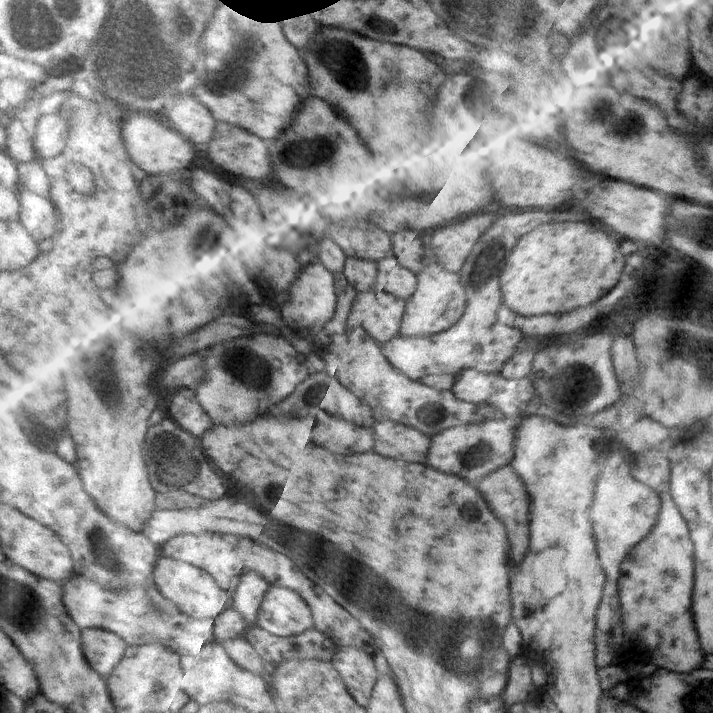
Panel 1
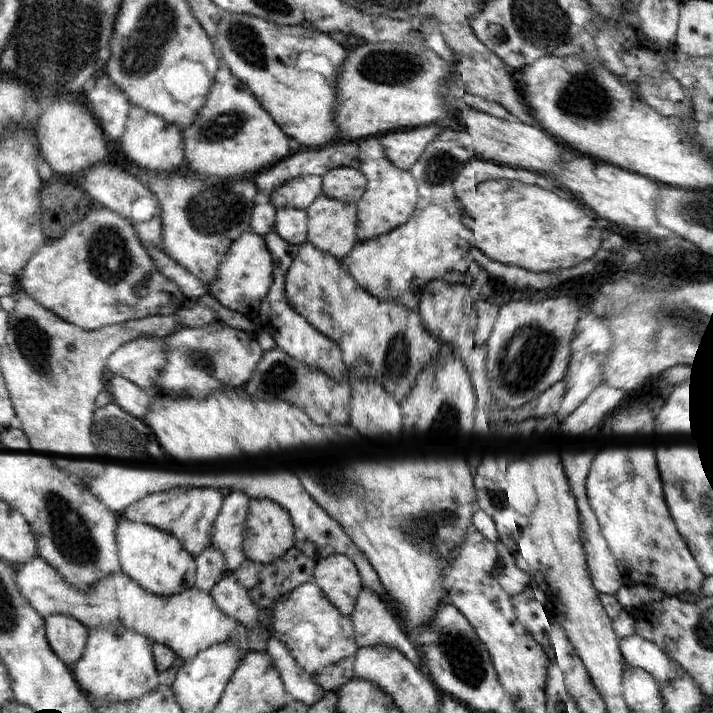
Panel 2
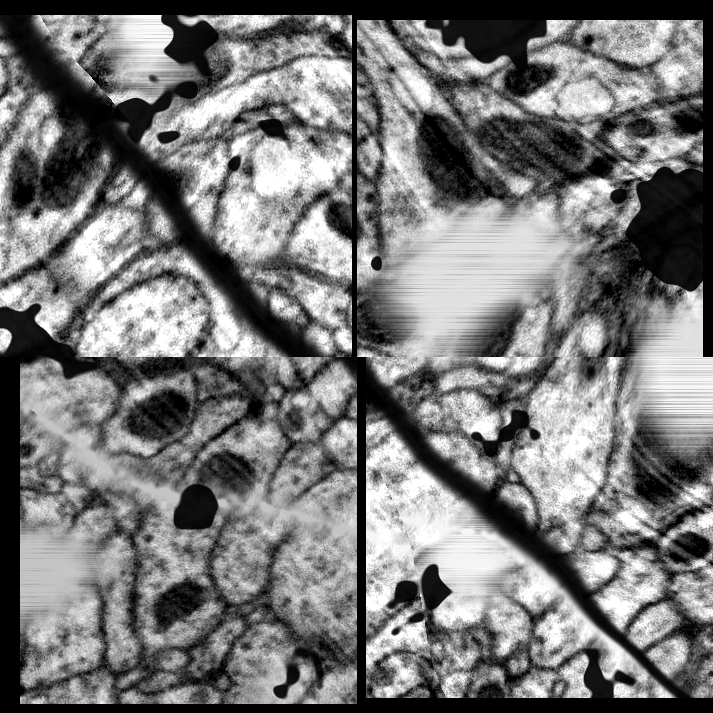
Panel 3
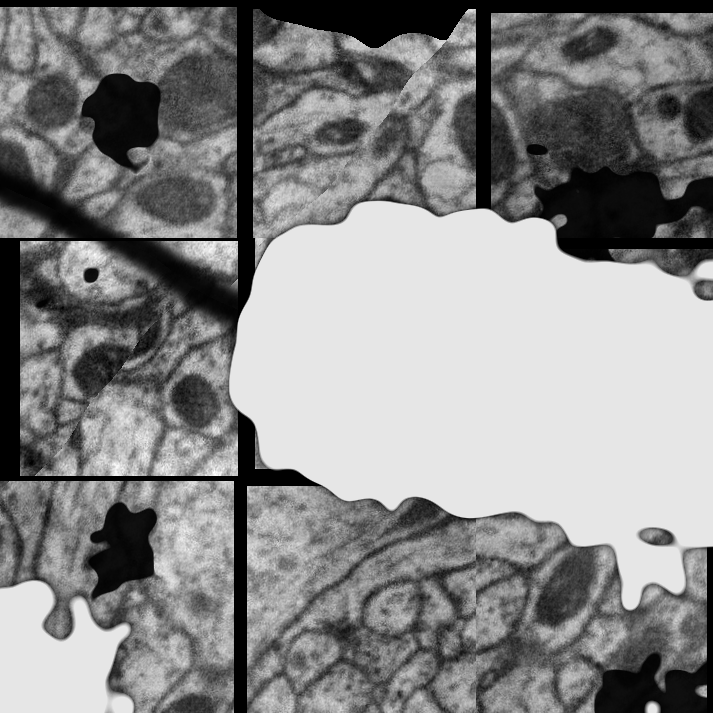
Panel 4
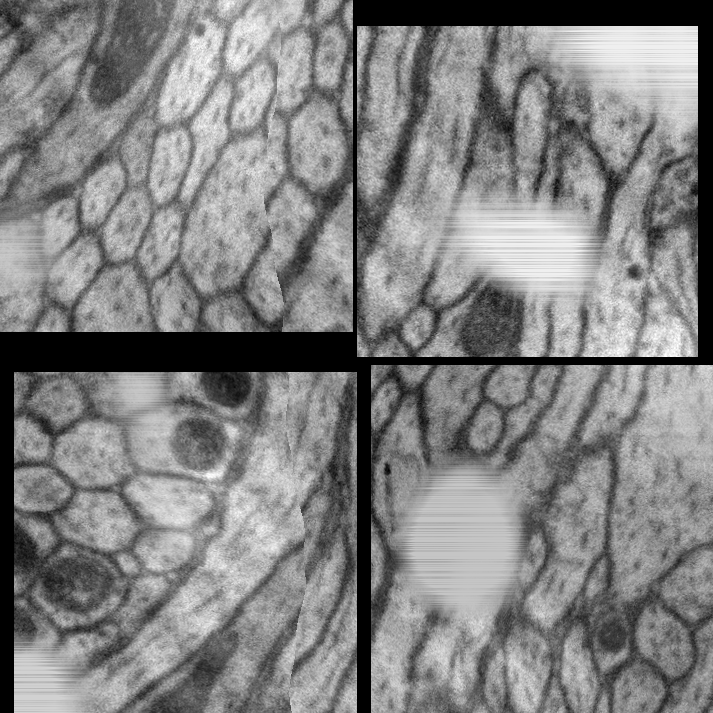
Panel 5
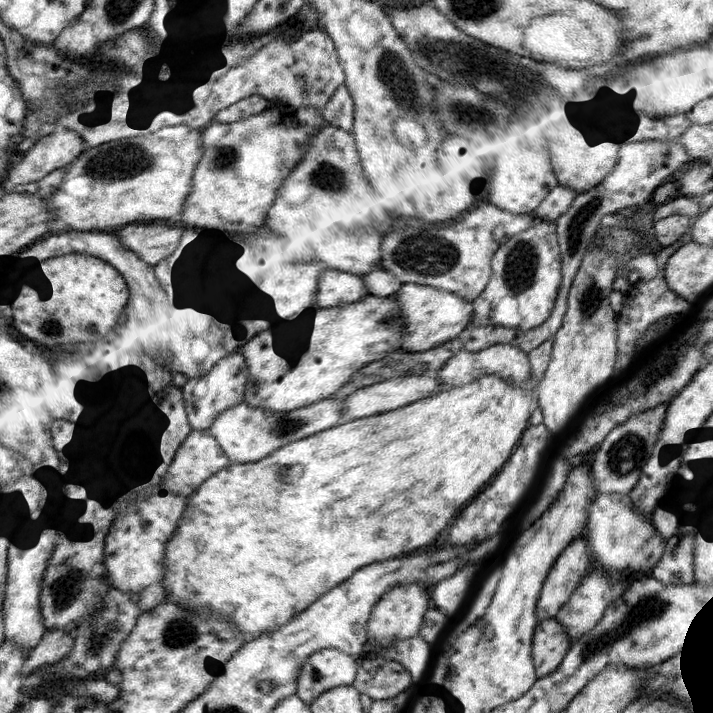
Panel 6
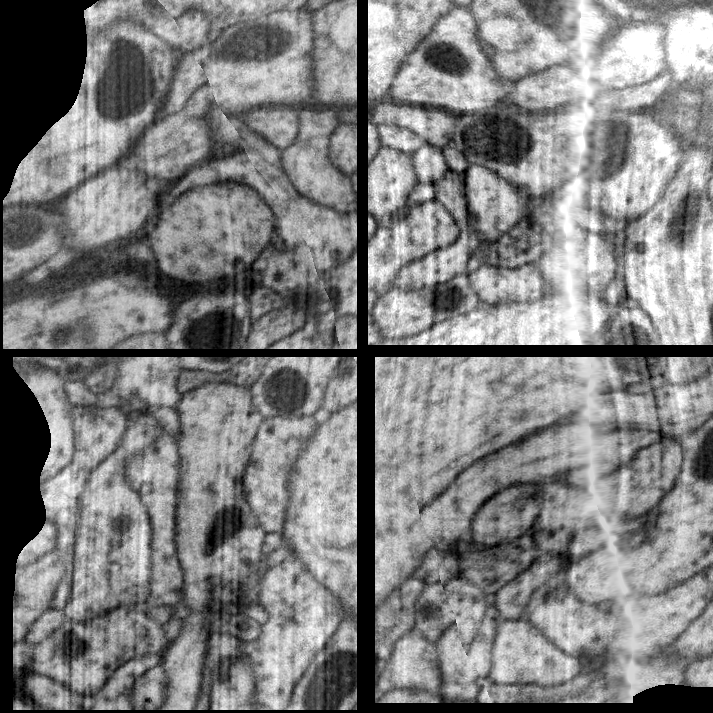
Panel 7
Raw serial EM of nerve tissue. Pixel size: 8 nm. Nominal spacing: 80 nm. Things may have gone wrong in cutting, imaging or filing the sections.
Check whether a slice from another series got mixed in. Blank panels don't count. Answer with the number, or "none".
5

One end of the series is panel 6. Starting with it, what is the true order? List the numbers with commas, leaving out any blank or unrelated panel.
6, 3, 7, 4, 2, 1

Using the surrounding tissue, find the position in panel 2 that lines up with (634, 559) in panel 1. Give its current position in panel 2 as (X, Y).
(597, 468)

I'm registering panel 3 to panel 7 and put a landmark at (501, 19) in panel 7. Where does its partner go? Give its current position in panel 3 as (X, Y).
(407, 192)

